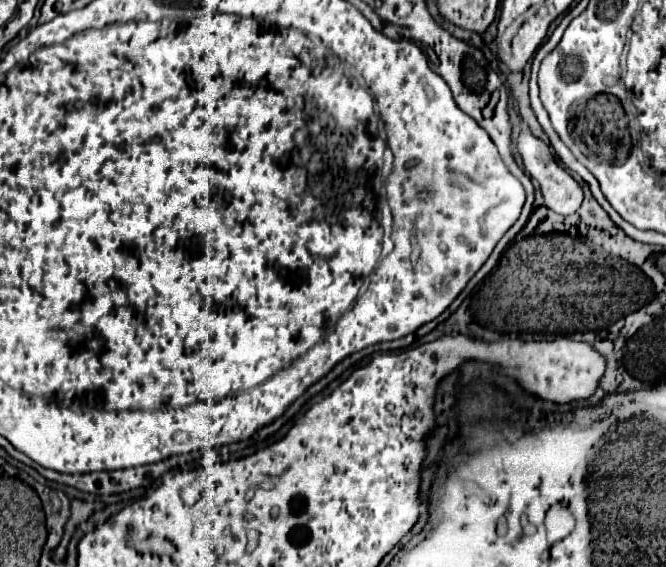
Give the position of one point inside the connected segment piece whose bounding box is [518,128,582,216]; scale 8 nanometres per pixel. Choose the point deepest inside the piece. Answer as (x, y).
(561, 192)

